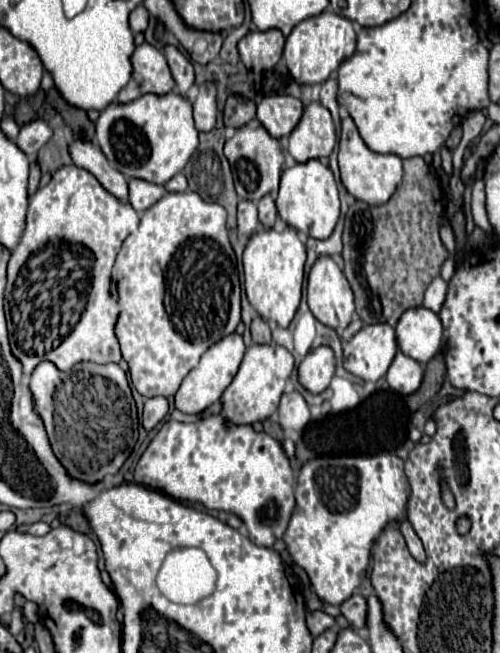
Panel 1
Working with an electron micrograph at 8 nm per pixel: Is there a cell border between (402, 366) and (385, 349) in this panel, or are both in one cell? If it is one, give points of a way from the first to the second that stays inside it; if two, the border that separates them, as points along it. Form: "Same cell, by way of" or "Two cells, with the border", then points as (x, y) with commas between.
Two cells, with the border (383, 381), (383, 378), (387, 374), (387, 371), (389, 370), (391, 363), (394, 361), (395, 355), (397, 354), (398, 350)

